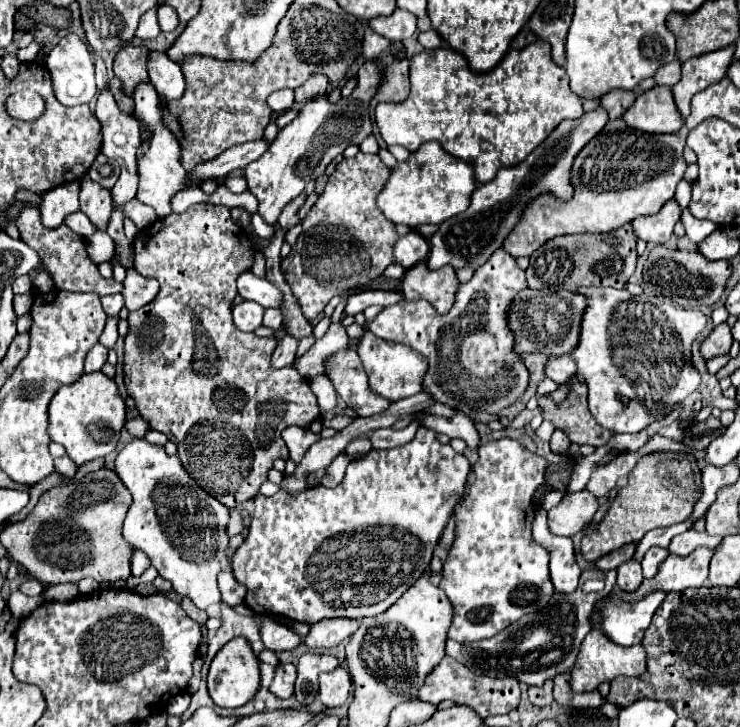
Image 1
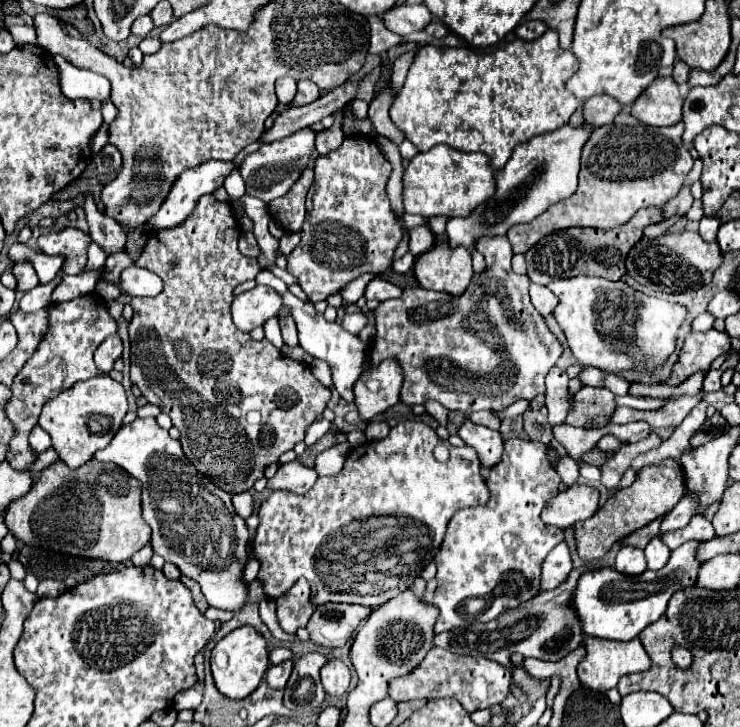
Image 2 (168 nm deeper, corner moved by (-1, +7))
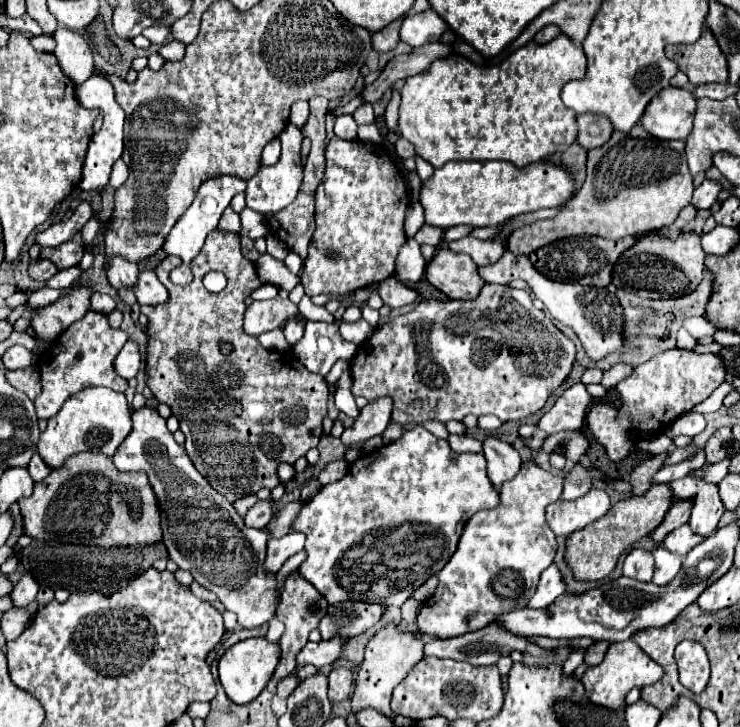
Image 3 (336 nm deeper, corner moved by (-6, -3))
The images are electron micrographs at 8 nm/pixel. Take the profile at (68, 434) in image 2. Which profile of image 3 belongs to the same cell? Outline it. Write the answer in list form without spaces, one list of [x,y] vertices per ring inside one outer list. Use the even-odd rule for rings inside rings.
[[[84,388],[76,396],[68,398],[52,420],[48,420],[48,428],[42,432],[38,440],[38,454],[50,468],[58,468],[64,464],[68,456],[80,452],[100,452],[112,456],[122,440],[130,434],[130,406],[124,394],[118,394],[108,388]]]

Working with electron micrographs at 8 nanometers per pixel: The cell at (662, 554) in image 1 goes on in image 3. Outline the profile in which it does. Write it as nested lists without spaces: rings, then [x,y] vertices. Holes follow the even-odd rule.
[[[658,546],[652,554],[654,554],[654,560],[656,560],[652,580],[656,584],[668,584],[680,572],[680,566],[682,566],[680,556],[676,556],[674,552],[668,552],[664,546]]]

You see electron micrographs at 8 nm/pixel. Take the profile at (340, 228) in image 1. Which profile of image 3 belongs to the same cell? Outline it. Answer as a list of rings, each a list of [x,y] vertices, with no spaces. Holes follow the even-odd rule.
[[[334,136],[326,146],[326,172],[316,190],[316,230],[300,272],[306,294],[350,294],[394,276],[396,256],[406,242],[406,206],[404,176],[382,146]]]

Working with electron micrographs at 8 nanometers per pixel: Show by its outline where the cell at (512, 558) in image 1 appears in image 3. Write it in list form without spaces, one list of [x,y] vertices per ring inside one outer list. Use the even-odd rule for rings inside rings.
[[[532,460],[524,462],[516,478],[500,488],[500,504],[492,510],[476,512],[476,516],[464,524],[464,536],[460,536],[460,544],[452,560],[448,560],[444,572],[438,572],[438,592],[434,592],[434,596],[424,602],[418,614],[418,630],[422,634],[438,640],[462,636],[466,632],[476,632],[484,626],[490,626],[492,620],[496,620],[496,616],[504,616],[504,612],[512,612],[528,604],[536,592],[542,570],[554,562],[558,550],[556,536],[550,532],[544,520],[544,512],[546,506],[562,498],[562,488],[564,480],[560,476],[538,468],[538,464]]]

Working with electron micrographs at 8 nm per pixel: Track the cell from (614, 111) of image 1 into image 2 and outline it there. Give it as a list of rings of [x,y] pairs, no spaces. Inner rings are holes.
[[[589,98],[583,102],[583,122],[591,128],[599,128],[611,124],[621,110],[623,108],[619,106],[619,102],[611,102],[611,98]]]

